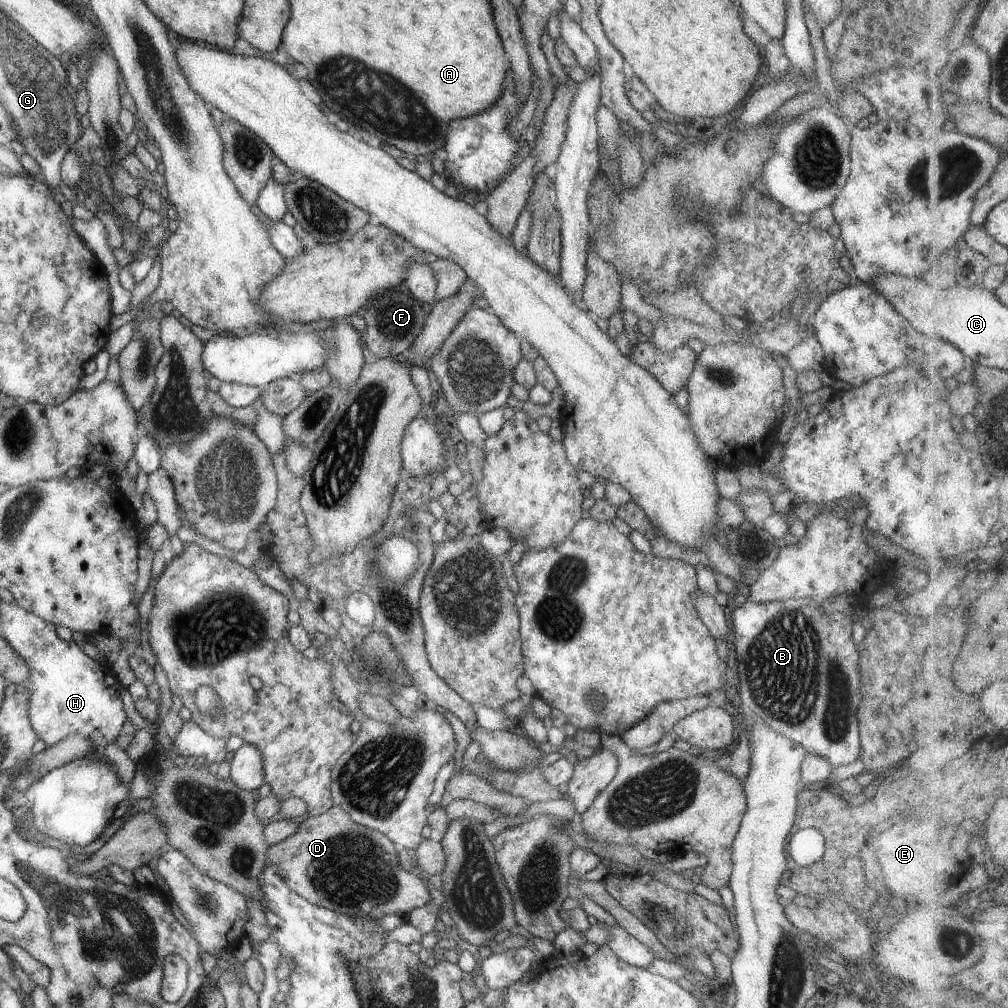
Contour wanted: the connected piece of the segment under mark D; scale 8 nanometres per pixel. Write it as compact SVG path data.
M333 804L323 814L303 820L291 836L268 847L263 864L273 864L279 870L279 878L283 880L283 884L299 898L329 912L345 914L359 920L375 920L387 914L406 918L413 909L427 904L431 897L424 879L418 873L401 868L397 846L383 834L355 824L337 804Z

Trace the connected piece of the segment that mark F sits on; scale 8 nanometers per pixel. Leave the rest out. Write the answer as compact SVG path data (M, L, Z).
M402 287L379 291L378 295L373 295L359 312L365 322L365 332L361 334L361 342L378 359L404 354L421 332L427 311L427 307L421 301L414 299Z

